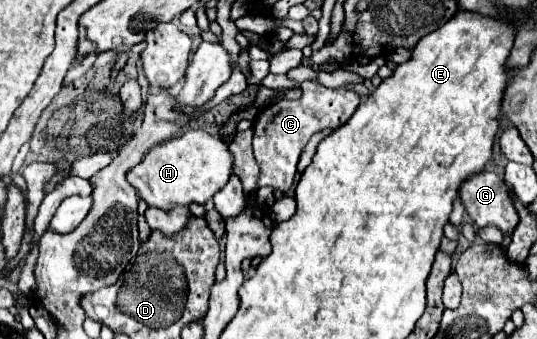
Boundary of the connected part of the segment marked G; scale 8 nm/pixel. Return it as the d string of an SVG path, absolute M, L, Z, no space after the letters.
M482 171L470 177L460 187L460 199L478 227L494 225L510 237L520 221L508 185L494 171Z

